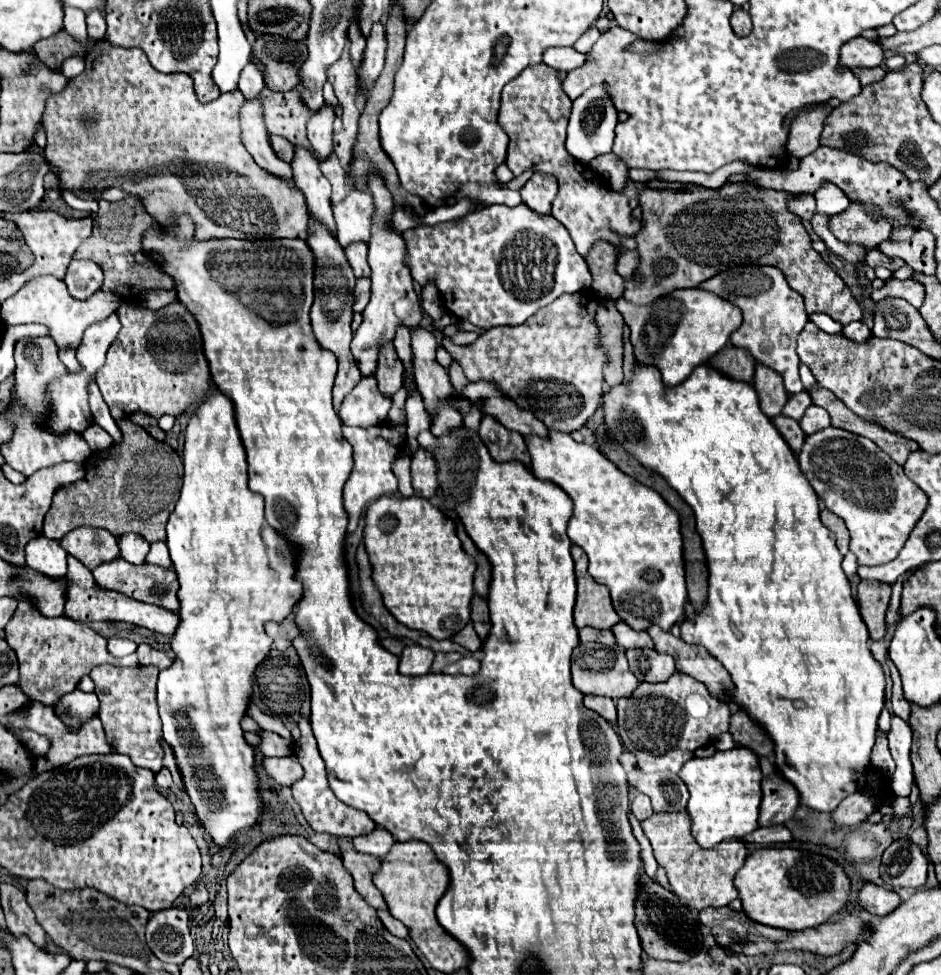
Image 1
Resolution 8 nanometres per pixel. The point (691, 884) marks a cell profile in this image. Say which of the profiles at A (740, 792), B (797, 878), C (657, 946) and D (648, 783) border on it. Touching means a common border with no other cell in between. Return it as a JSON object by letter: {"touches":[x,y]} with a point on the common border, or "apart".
{"A":{"touches":[694,837]},"B":{"touches":[736,874]},"C":{"touches":[684,903]},"D":{"touches":[669,812]}}

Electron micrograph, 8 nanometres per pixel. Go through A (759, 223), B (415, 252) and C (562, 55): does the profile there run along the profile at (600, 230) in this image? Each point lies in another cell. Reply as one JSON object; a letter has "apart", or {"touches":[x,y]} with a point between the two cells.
{"A":{"touches":[641,228]},"B":{"touches":[569,234]},"C":{"touches":[550,66]}}

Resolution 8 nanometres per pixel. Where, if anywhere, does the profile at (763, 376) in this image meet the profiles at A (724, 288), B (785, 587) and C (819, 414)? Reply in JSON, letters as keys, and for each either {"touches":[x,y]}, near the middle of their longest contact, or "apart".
{"A":{"touches":[777,374]},"B":{"touches":[758,402]},"C":"apart"}

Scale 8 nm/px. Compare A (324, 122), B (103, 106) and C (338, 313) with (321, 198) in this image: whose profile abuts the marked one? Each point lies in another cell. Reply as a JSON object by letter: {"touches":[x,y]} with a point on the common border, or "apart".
{"A":{"touches":[315,156]},"B":{"touches":[303,196]},"C":{"touches":[322,223]}}

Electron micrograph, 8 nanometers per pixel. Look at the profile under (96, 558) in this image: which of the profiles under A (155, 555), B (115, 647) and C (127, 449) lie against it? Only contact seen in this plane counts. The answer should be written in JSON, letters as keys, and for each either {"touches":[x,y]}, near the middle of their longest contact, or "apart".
{"A":"apart","B":"apart","C":{"touches":[90,526]}}

